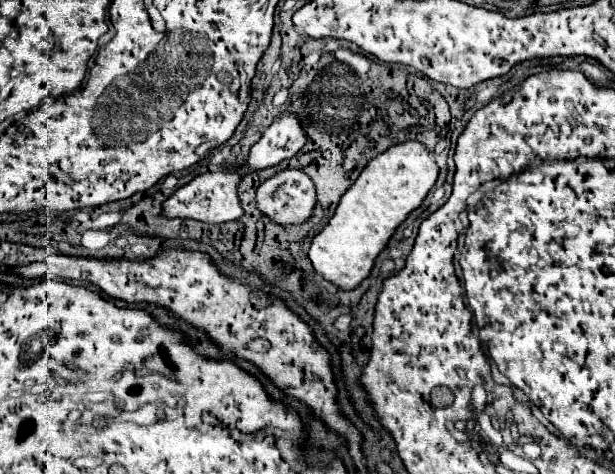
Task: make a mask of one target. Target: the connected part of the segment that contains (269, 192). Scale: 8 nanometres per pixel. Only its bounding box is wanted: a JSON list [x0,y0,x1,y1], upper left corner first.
[256,169,316,227]

